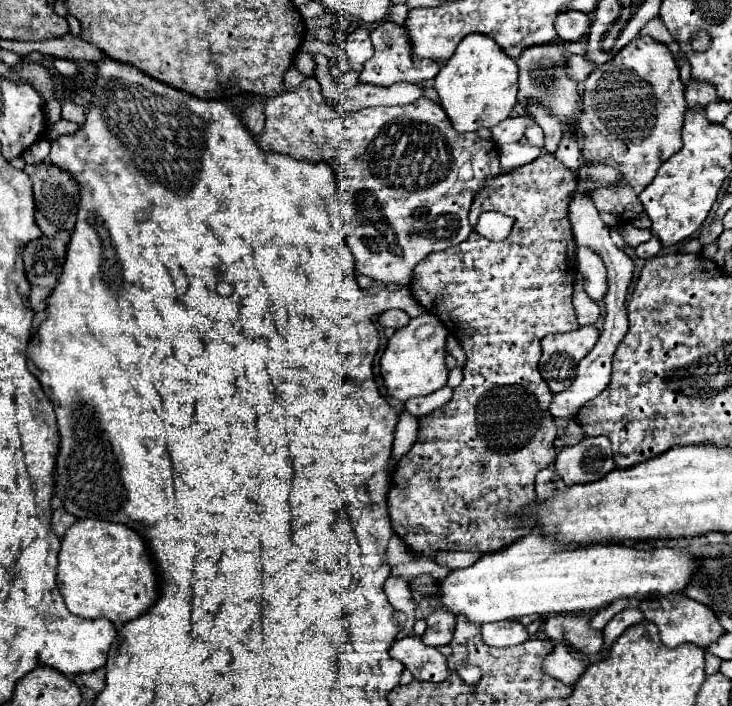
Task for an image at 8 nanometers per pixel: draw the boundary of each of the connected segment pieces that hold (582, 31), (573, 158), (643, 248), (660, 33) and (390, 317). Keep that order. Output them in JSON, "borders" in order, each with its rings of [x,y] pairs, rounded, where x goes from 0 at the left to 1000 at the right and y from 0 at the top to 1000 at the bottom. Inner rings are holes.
{"borders":[[[[776,16],[760,24],[760,44],[762,52],[770,58],[792,58],[803,47],[803,41],[806,41],[806,27],[801,18]]],[[[773,188],[773,191],[768,194],[768,200],[765,200],[762,214],[760,214],[760,225],[768,228],[776,239],[790,242],[792,222],[795,222],[795,217],[792,217],[792,205],[790,205],[787,194],[784,194],[781,188]]],[[[891,336],[888,341],[883,341],[883,344],[877,344],[877,347],[869,350],[869,361],[872,361],[874,367],[888,367],[888,364],[899,361],[902,353],[904,353],[902,339],[899,339],[899,336]]],[[[893,24],[891,30],[885,30],[885,33],[883,33],[883,38],[874,44],[874,50],[872,50],[872,52],[891,52],[893,58],[907,61],[907,64],[915,69],[915,75],[921,78],[923,89],[929,86],[929,78],[926,78],[929,67],[926,67],[926,61],[918,55],[918,50],[913,47],[913,41],[907,38],[907,33],[904,33],[899,24]]],[[[544,438],[525,441],[525,443],[516,449],[516,458],[519,458],[522,463],[536,463],[536,466],[555,463],[557,455],[560,455],[560,449],[557,449],[552,441],[544,441]]]]}

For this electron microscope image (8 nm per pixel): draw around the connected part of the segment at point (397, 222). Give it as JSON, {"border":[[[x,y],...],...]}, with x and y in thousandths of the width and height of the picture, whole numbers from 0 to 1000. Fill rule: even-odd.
{"border":[[[421,109],[418,115],[413,115],[404,126],[399,129],[388,129],[385,135],[377,137],[366,137],[361,140],[361,163],[363,163],[363,180],[352,194],[352,205],[358,214],[372,214],[372,217],[385,217],[385,220],[396,220],[399,225],[407,228],[418,228],[418,231],[451,231],[454,239],[459,242],[462,251],[462,271],[459,271],[459,285],[467,288],[467,302],[470,302],[470,330],[475,339],[475,350],[481,353],[481,361],[486,367],[486,387],[500,390],[511,398],[522,398],[522,401],[541,401],[541,404],[557,404],[563,398],[563,381],[579,367],[585,364],[585,358],[593,356],[607,356],[612,350],[628,347],[631,341],[639,339],[639,333],[645,330],[645,319],[639,316],[639,299],[642,290],[650,279],[650,273],[656,271],[656,262],[669,251],[678,251],[683,245],[683,228],[680,228],[680,211],[672,200],[664,200],[658,194],[653,194],[650,188],[623,188],[623,183],[617,183],[617,174],[612,171],[609,160],[604,157],[604,152],[582,137],[568,140],[566,146],[549,149],[549,152],[503,152],[495,157],[484,157],[484,160],[462,160],[459,154],[454,154],[440,132],[437,132],[437,118],[429,109]]]}

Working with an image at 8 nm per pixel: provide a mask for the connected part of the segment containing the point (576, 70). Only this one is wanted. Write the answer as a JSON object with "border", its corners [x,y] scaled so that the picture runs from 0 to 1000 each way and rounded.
{"border":[[[781,78],[776,81],[776,89],[773,89],[773,101],[781,112],[787,112],[790,118],[795,118],[803,103],[809,103],[809,98],[814,98],[814,92],[809,92],[806,86],[801,86],[801,81],[790,81],[790,78]]]}

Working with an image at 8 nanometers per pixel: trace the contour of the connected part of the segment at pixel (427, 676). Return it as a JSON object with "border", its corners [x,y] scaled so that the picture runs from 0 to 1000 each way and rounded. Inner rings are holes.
{"border":[[[557,899],[541,905],[533,916],[533,931],[546,936],[566,956],[566,962],[601,967],[612,959],[609,931],[596,916],[579,914],[574,902]]]}

